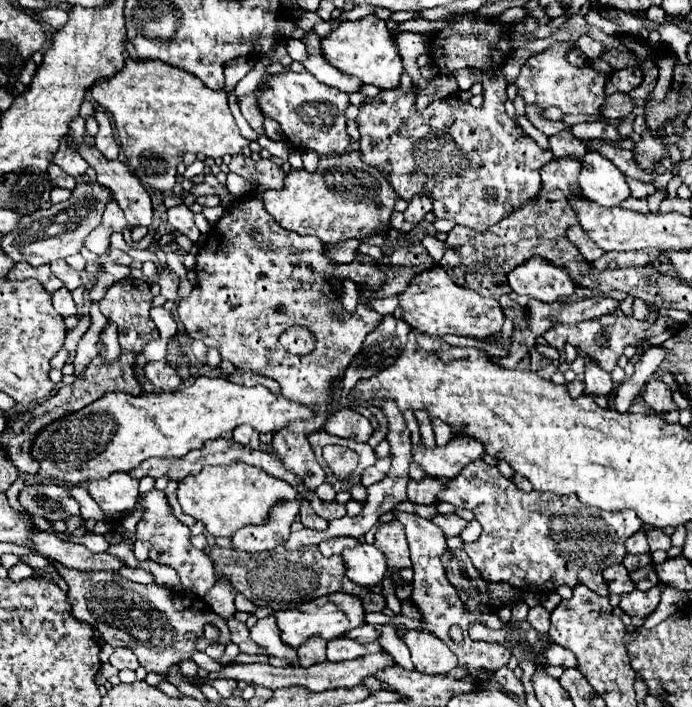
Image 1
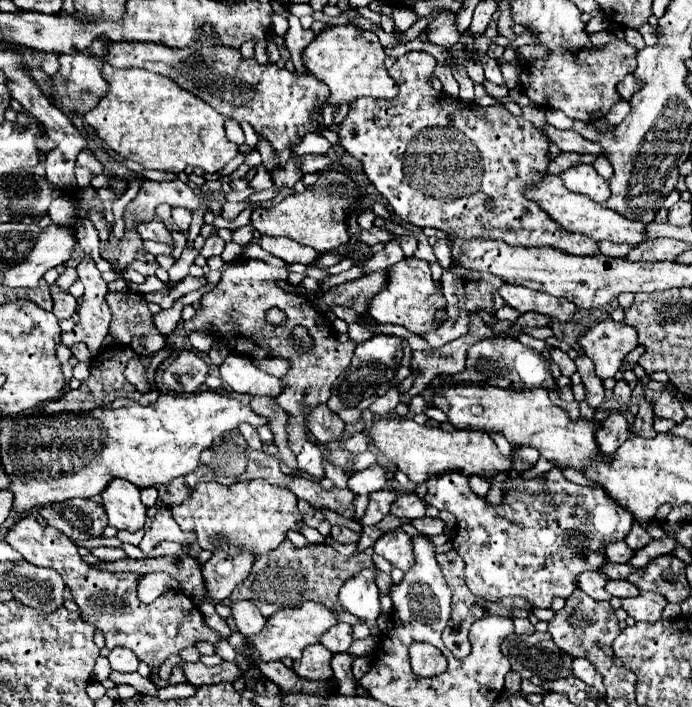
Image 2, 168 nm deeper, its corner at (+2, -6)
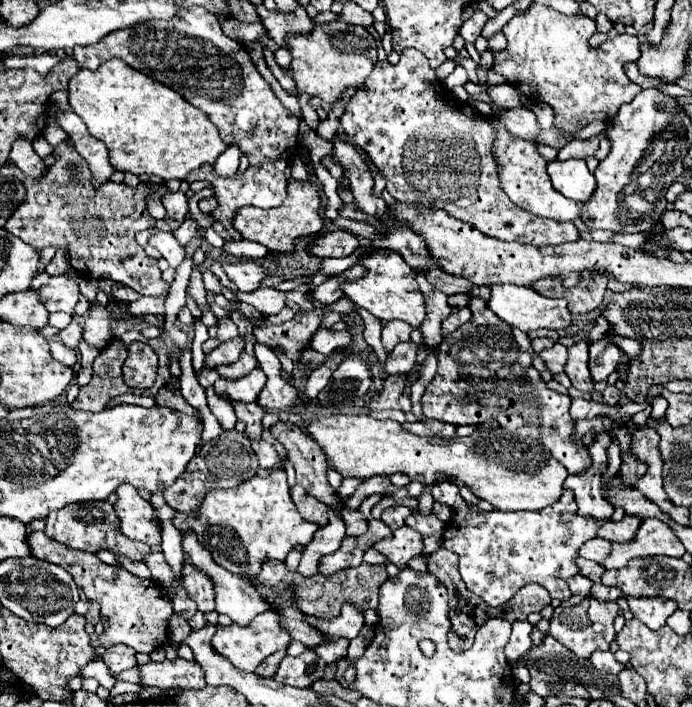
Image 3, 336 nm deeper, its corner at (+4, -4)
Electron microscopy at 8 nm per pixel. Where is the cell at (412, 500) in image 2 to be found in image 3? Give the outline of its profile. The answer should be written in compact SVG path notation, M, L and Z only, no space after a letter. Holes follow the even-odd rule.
M393 506L393 508L387 508L383 514L381 514L381 520L391 528L391 530L397 530L403 526L403 520L405 516L409 516L411 510L407 510L405 506Z

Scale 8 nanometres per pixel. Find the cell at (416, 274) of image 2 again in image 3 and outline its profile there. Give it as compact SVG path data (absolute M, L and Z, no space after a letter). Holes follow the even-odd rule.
M373 250L361 256L357 262L365 268L365 274L361 280L343 282L341 284L343 294L351 302L367 308L379 320L389 322L399 318L411 324L413 328L419 328L419 324L425 318L423 294L419 294L419 286L415 286L415 270L403 260L403 256L393 250Z

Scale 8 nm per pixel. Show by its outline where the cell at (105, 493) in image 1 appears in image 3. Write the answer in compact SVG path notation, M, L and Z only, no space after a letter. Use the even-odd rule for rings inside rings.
M119 486L117 494L119 494L119 500L115 502L115 512L121 518L121 532L131 540L139 540L139 542L145 542L149 546L161 544L161 526L155 522L153 506L139 496L135 486Z

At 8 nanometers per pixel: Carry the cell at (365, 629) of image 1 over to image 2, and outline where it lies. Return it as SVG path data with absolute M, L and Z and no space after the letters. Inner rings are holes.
M337 624L333 630L325 632L325 636L323 636L323 640L321 640L321 644L323 644L327 650L331 650L333 654L337 654L337 652L347 652L353 642L355 642L355 640L353 640L353 628L351 628L349 624Z

